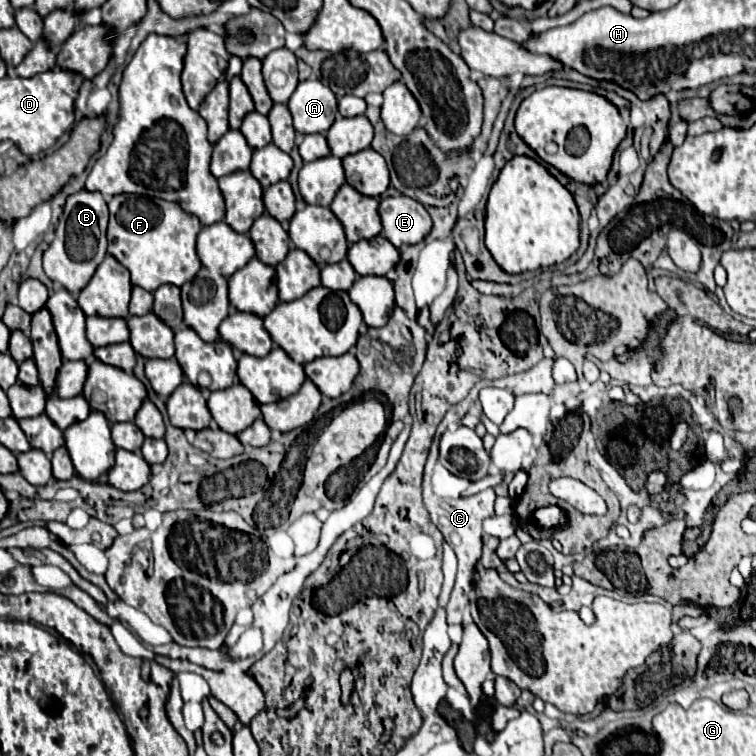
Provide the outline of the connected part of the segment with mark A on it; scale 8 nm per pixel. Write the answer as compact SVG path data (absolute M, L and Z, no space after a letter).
M319 80L299 82L287 106L293 116L293 126L301 134L327 132L337 114L335 94Z

